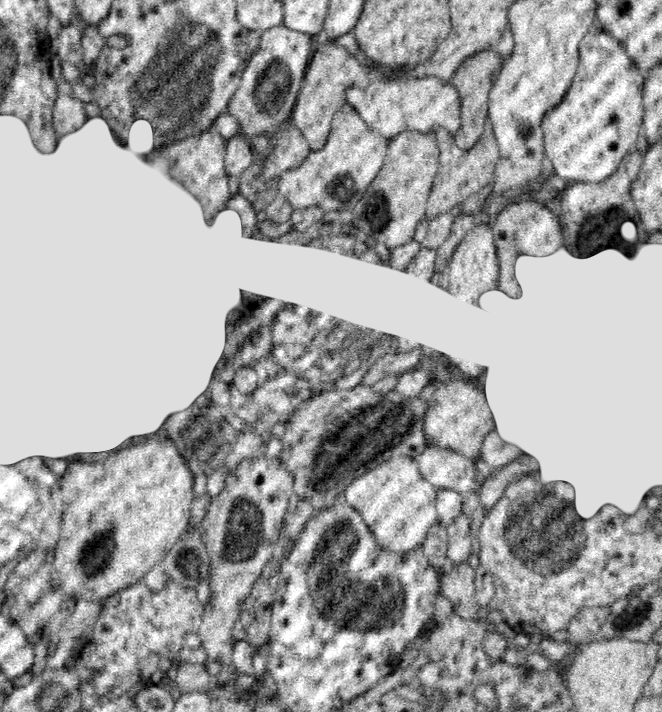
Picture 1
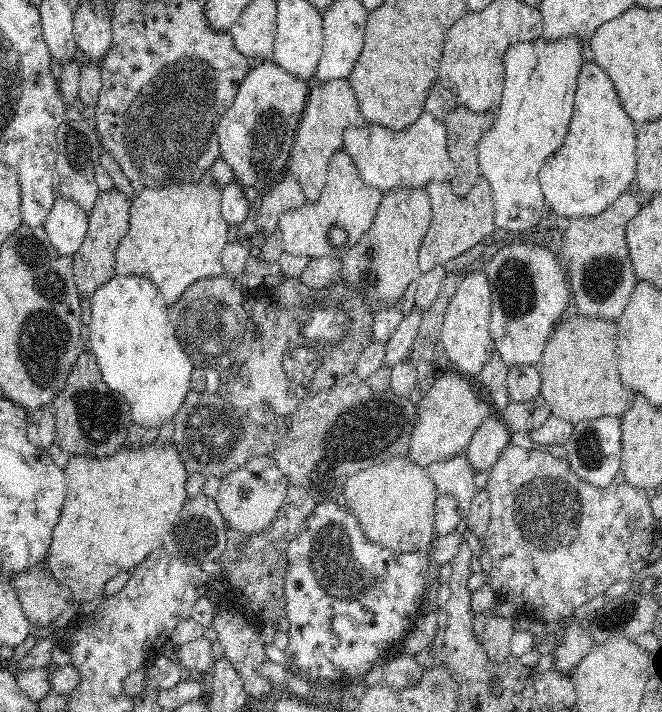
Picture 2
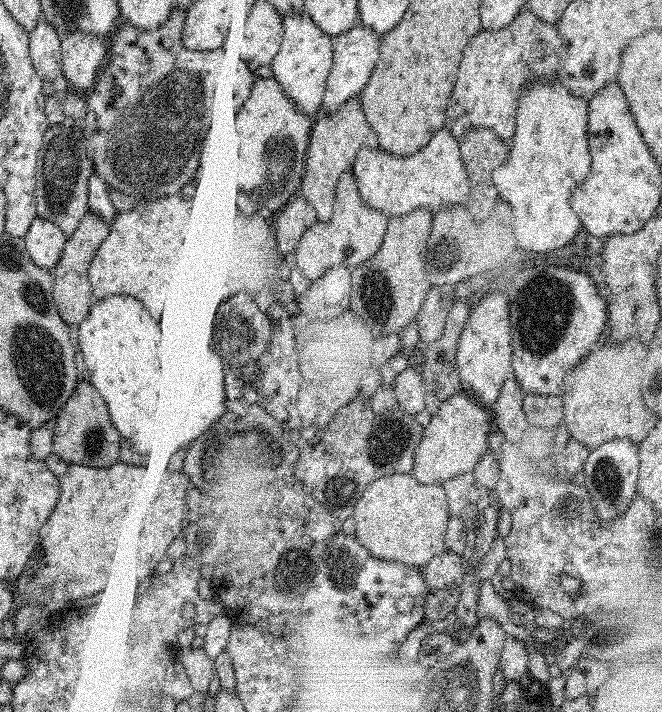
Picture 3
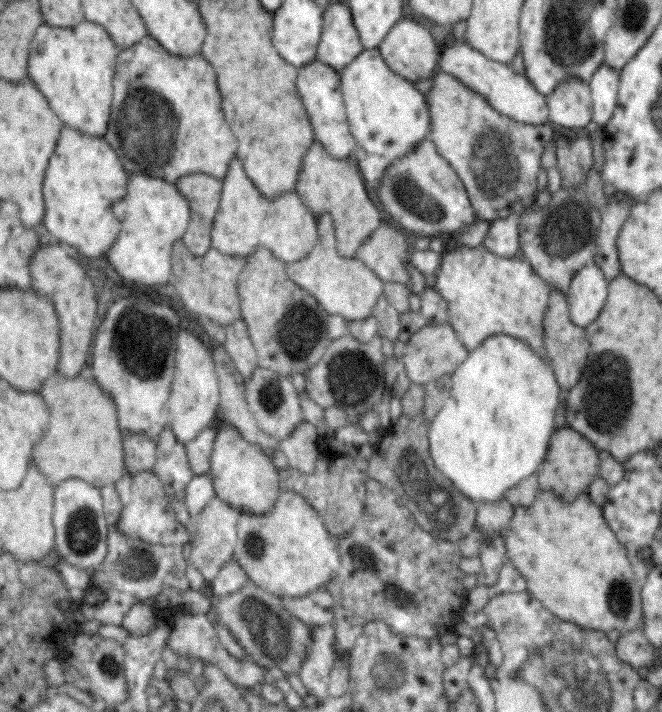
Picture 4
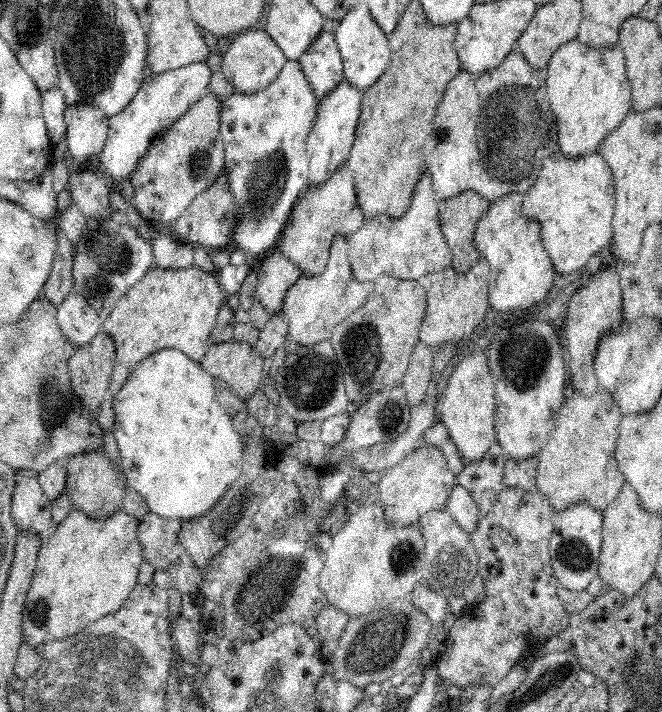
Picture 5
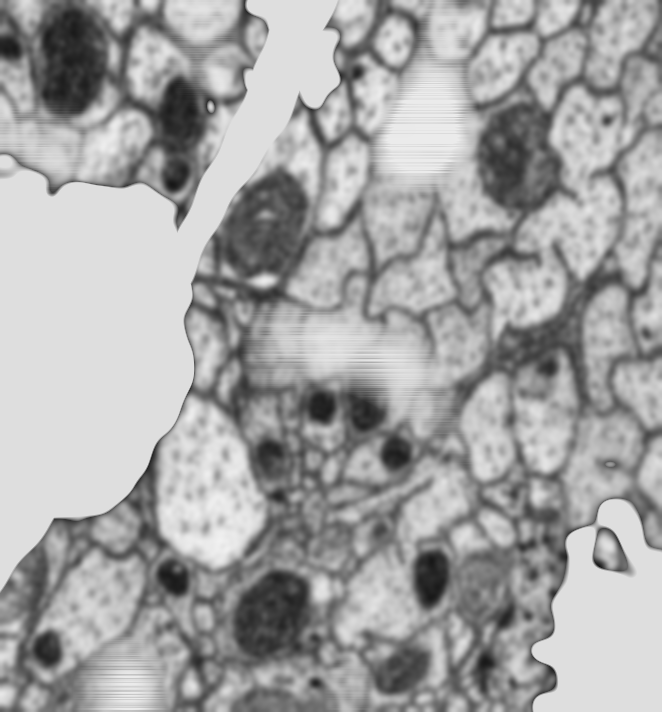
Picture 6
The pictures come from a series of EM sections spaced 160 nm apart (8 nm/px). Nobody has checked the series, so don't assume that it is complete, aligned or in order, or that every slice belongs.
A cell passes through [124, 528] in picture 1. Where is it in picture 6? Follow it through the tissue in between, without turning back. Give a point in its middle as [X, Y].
[100, 598]

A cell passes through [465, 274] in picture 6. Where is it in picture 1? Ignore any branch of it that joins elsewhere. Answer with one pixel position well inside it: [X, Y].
[474, 79]

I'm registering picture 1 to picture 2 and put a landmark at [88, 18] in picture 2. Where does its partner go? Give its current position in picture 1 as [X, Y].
[90, 4]

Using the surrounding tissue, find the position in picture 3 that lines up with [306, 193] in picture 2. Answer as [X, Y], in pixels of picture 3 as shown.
[318, 195]

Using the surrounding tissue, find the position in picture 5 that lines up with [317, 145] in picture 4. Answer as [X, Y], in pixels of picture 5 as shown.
[344, 145]

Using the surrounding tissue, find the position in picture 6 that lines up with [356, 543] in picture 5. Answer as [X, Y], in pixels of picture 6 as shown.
[375, 568]

